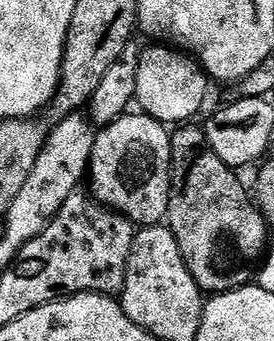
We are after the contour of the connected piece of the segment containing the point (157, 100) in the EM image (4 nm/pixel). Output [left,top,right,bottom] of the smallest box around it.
[136,46,212,126]

